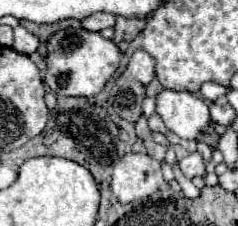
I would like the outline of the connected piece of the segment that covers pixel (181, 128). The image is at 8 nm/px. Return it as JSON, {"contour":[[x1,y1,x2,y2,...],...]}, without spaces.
{"contour":[[163,90,157,96,157,114,179,138,197,140,211,124,209,106,191,92]]}

